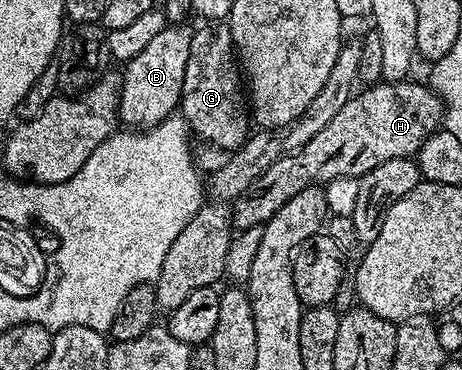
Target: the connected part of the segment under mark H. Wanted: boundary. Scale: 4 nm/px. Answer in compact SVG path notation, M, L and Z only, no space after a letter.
M412 80L384 81L361 88L361 93L359 90L353 95L346 107L342 107L342 111L338 111L338 115L334 115L334 119L330 119L330 123L326 123L326 127L322 127L322 131L318 131L318 135L314 135L314 139L310 139L306 147L278 159L274 167L258 175L258 179L249 187L247 193L231 202L233 226L237 230L264 226L279 211L282 203L290 203L290 199L294 199L298 191L330 182L339 176L365 177L370 171L374 171L374 167L387 163L389 159L402 159L419 153L422 143L426 143L426 139L430 139L430 135L441 128L444 104L431 87L427 84L419 85Z

